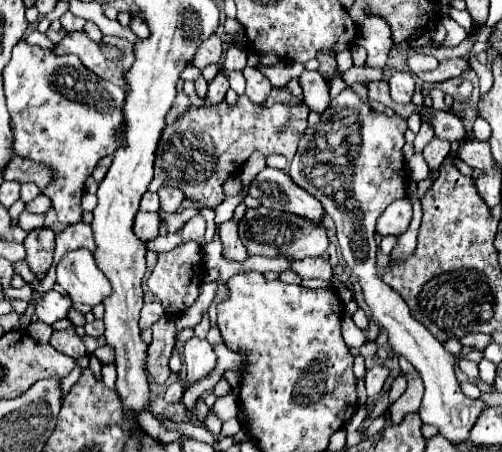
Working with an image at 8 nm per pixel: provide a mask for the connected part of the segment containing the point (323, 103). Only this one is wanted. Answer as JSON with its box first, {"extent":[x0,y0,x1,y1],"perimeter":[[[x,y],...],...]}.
{"extent":[299,70,331,114],"perimeter":[[[305,70],[299,78],[299,84],[301,84],[303,96],[305,96],[303,102],[309,106],[309,110],[313,110],[317,114],[323,114],[331,104],[331,96],[329,96],[327,84],[321,78],[321,74]]]}

